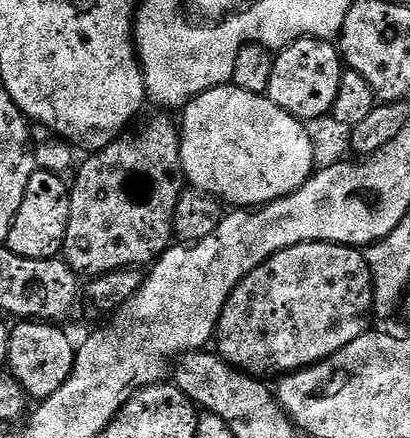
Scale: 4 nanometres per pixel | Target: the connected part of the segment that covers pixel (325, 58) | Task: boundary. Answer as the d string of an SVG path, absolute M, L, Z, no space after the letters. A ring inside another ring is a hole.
M300 38L285 47L274 57L268 98L283 112L312 124L316 118L332 115L335 96L339 96L339 84L343 73L340 49L332 41L323 38Z

